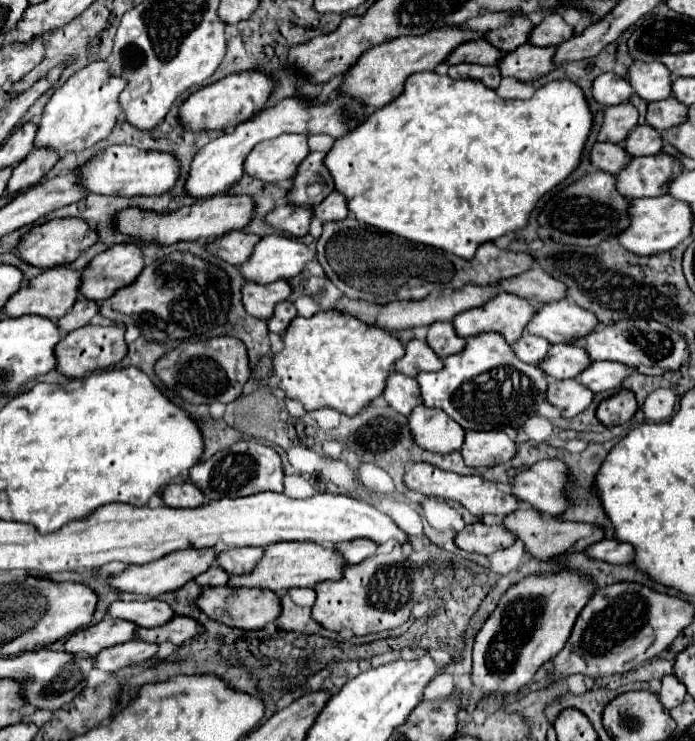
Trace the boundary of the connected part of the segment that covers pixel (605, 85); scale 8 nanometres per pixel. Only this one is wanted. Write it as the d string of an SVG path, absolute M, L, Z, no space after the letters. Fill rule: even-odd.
M606 72L594 80L592 94L602 106L614 106L614 104L628 102L634 92L626 78L618 76L614 72Z

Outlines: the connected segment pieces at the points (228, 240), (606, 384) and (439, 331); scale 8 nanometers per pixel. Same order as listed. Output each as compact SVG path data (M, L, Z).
M230 232L228 236L222 236L214 242L208 244L208 250L212 252L212 256L222 258L224 262L230 264L244 264L244 260L248 260L248 256L252 256L252 248L260 242L258 234L250 234L250 232Z
M594 362L592 368L580 374L580 382L588 386L592 392L616 390L622 386L624 378L632 374L632 368L620 362Z
M436 322L428 326L428 336L426 336L428 346L440 356L452 356L464 350L466 340L462 336L456 336L456 330L452 328L452 322Z

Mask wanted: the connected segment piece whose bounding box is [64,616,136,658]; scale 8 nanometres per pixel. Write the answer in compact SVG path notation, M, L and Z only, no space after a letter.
M106 616L102 622L80 628L74 632L66 642L64 650L72 654L82 654L82 656L96 656L104 648L110 648L114 644L124 644L134 638L136 626L128 620L118 620Z

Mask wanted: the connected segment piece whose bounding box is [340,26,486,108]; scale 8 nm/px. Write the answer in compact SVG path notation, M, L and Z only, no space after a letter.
M444 26L444 28L436 28L436 30L430 30L420 36L400 36L396 40L388 40L362 54L362 58L348 70L348 76L340 90L352 94L356 100L364 100L364 104L382 108L404 92L404 82L410 74L434 70L460 44L480 40L484 36L486 36L484 32L462 28L462 26Z

